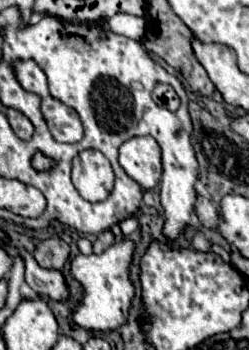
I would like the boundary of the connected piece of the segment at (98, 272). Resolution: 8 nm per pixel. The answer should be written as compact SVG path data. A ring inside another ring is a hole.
M125 239L121 243L113 243L101 255L95 255L95 253L77 255L71 261L71 273L85 289L83 303L73 313L73 321L79 327L93 329L93 331L109 331L109 329L117 329L119 325L123 325L127 321L131 297L135 293L131 281L129 281L129 263L133 257L133 249L135 249L135 245Z

